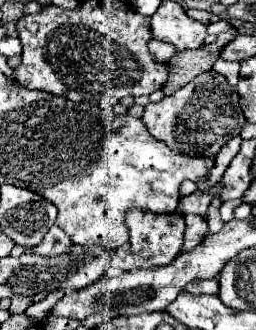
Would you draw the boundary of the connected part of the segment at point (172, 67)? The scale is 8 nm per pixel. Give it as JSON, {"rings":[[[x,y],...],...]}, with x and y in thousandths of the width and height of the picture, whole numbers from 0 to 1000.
{"rings":[[[887,91],[863,109],[871,115],[848,115],[832,133],[793,133],[770,152],[707,152],[707,158],[691,158],[652,188],[660,236],[652,236],[652,248],[637,255],[629,273],[660,291],[660,285],[691,279],[715,255],[746,248],[770,224],[824,212],[840,182],[855,176],[855,152],[926,109],[926,91]]]}

